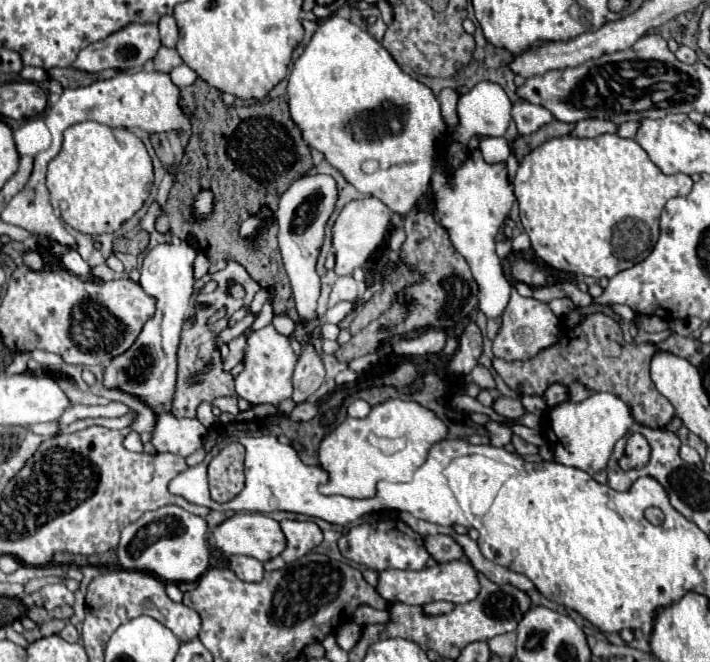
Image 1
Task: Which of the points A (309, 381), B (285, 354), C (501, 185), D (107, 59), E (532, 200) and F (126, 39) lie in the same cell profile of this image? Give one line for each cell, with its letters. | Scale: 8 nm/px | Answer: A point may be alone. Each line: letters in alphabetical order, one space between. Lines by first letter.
A
B
C
D F
E

